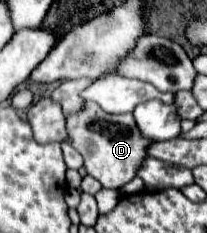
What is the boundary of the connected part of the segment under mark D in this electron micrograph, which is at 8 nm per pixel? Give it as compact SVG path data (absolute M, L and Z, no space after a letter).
M87 102L79 112L67 118L67 132L73 140L73 148L85 160L87 174L99 180L103 188L115 190L123 188L129 180L135 178L135 172L147 158L147 148L153 144L153 140L139 132L133 114L107 114L93 102Z

